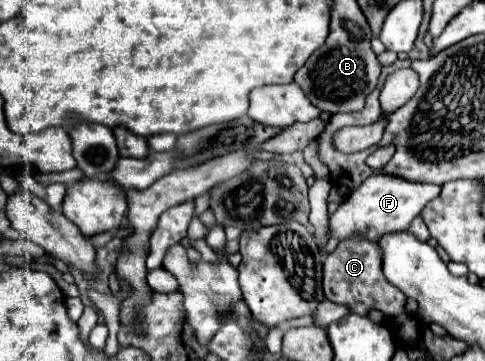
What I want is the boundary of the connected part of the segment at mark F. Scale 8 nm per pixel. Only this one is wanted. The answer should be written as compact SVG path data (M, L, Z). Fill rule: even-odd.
M374 174L366 178L350 196L338 206L338 210L330 216L332 236L348 238L354 234L366 234L372 242L376 242L382 234L402 232L410 226L410 222L420 214L420 210L440 194L436 184L410 182L392 174Z

